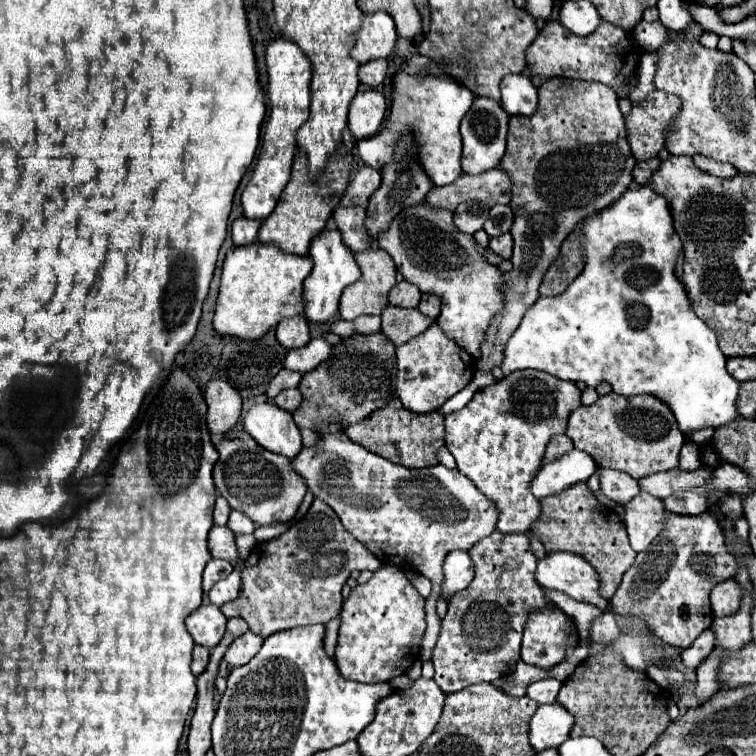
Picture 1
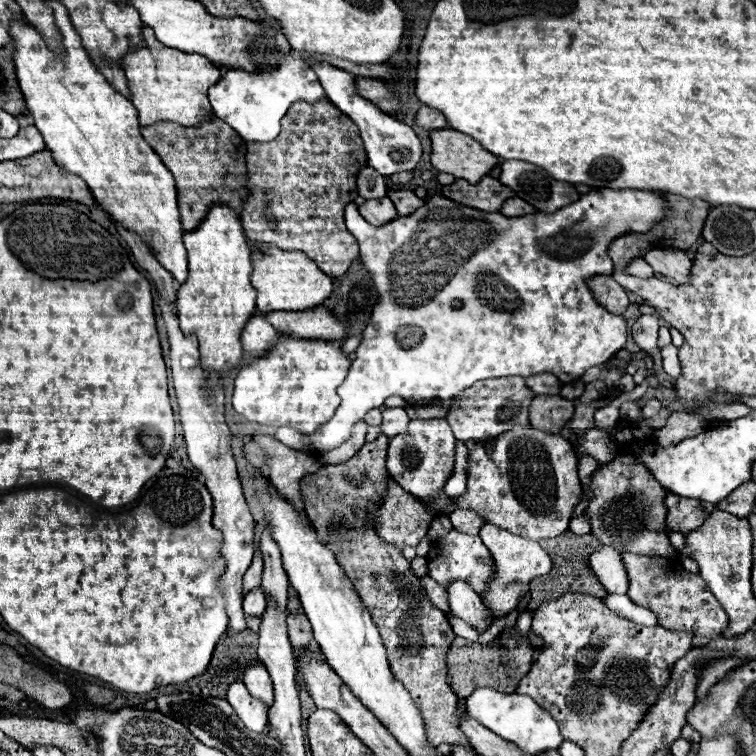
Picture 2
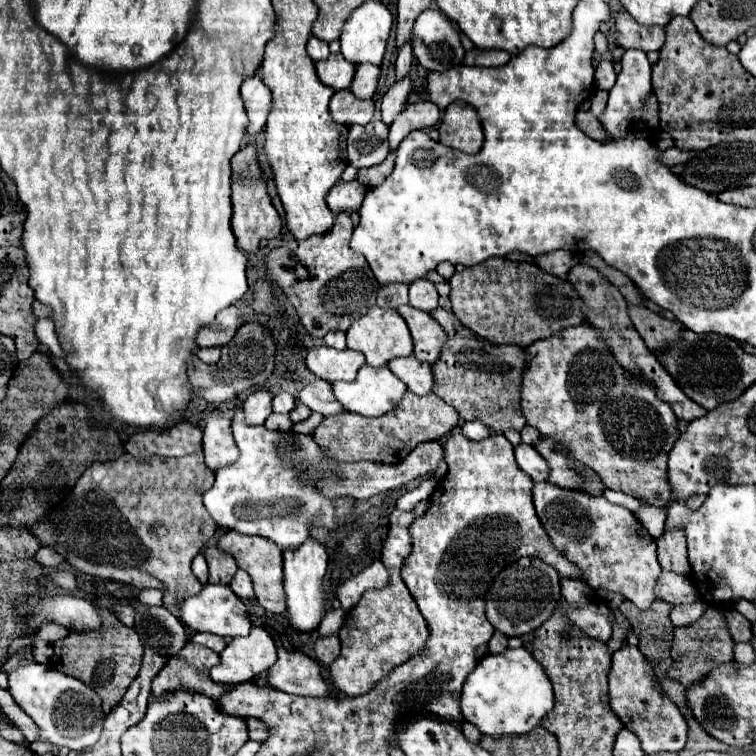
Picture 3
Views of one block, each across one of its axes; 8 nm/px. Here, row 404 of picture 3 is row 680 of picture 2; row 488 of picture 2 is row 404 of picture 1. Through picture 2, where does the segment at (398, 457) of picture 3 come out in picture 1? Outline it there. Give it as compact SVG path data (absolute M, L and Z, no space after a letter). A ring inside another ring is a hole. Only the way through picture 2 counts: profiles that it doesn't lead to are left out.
M382 332L344 338L340 344L332 346L328 362L322 362L316 370L302 376L298 388L304 400L294 412L294 422L298 428L308 428L316 434L326 434L326 424L338 422L342 428L356 424L390 402L394 396L394 374L396 348Z

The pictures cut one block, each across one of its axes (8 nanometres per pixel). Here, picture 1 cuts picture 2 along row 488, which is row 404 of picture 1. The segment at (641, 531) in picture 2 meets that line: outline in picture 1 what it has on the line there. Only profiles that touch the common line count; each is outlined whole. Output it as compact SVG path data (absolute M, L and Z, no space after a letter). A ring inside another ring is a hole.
M616 392L600 396L590 406L576 408L570 414L566 436L574 442L574 448L590 454L600 468L622 470L636 480L654 472L676 468L680 448L686 440L676 426L672 410L668 410L664 402L652 398L650 394L626 398Z

